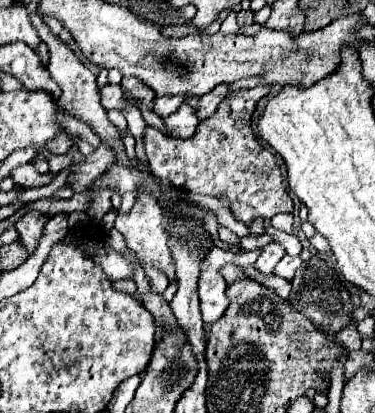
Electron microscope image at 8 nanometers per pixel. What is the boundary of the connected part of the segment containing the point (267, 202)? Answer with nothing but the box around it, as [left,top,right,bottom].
[144,86,294,224]

